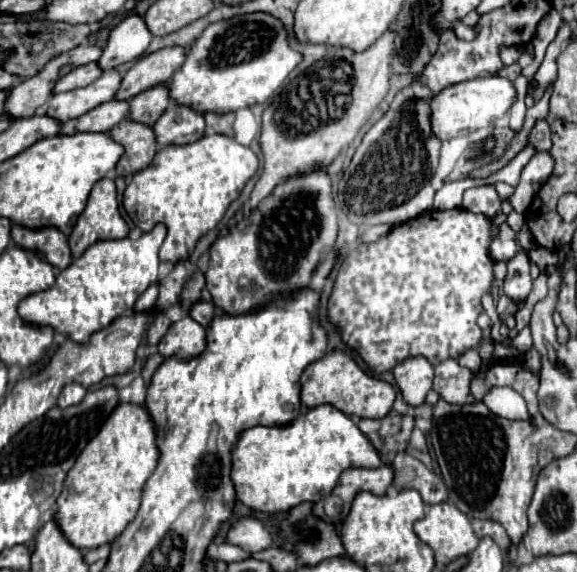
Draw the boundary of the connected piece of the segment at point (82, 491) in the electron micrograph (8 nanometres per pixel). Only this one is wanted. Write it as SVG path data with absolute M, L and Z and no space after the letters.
M118 404L100 432L80 452L56 500L56 520L64 536L78 548L96 548L112 542L134 520L146 480L158 464L156 422L144 404Z

